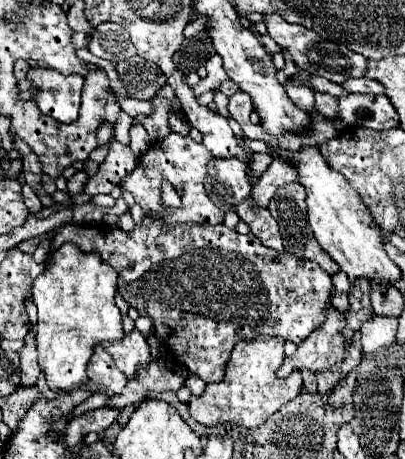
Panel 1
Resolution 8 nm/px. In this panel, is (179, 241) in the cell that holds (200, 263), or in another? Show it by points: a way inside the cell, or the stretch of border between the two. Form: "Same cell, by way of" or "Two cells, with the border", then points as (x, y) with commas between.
Same cell, by way of (191, 250)

